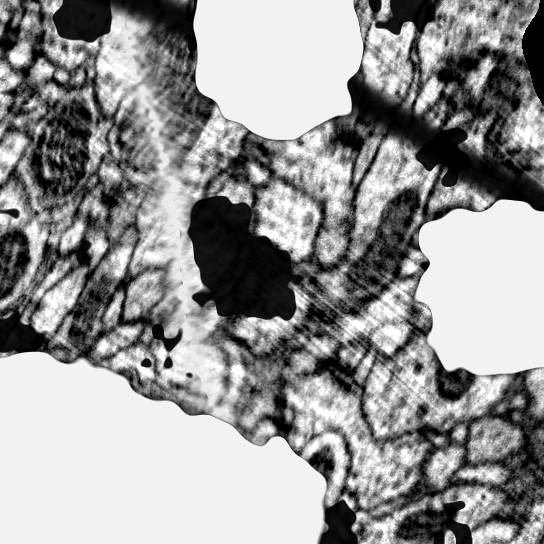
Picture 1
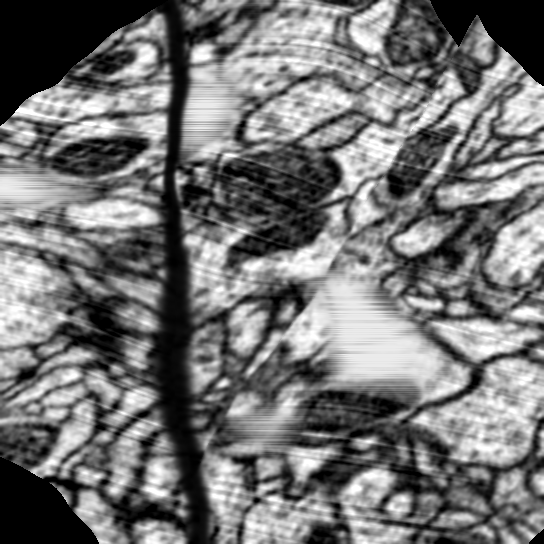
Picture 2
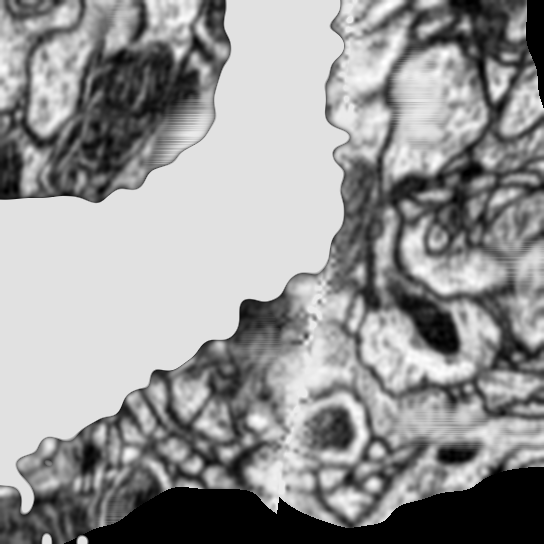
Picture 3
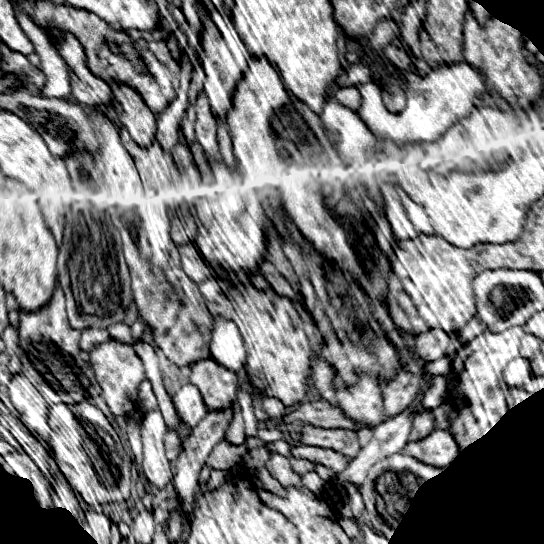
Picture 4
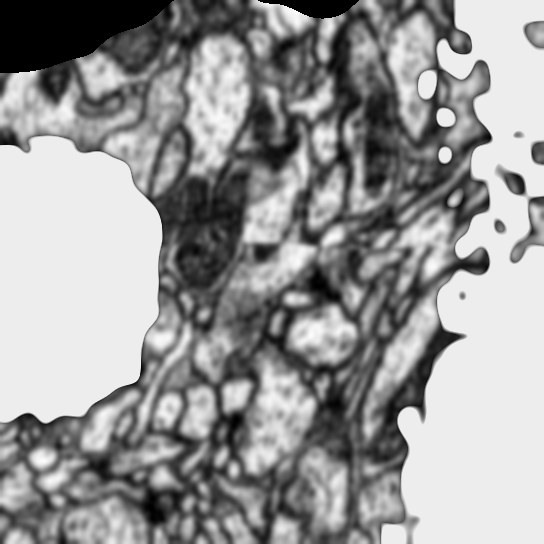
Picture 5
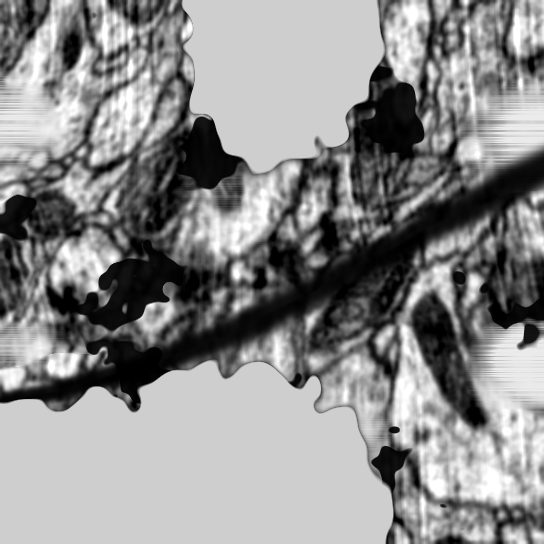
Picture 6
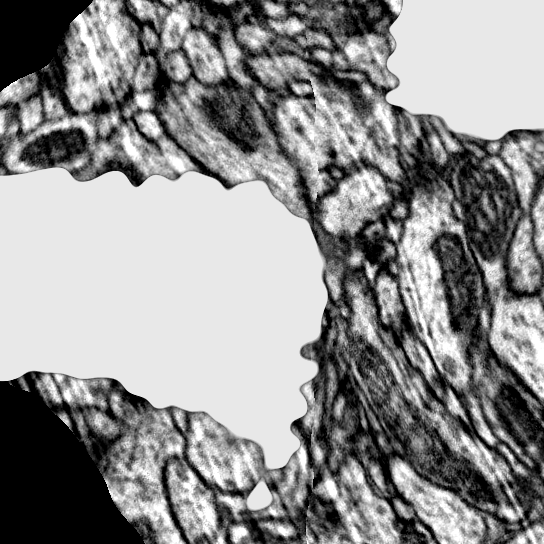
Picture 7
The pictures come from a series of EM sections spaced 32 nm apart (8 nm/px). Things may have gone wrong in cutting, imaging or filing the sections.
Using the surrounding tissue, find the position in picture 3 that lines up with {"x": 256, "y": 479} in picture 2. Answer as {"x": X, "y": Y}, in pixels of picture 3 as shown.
{"x": 339, "y": 327}

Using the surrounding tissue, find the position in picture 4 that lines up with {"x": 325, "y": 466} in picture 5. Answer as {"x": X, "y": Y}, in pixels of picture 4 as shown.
{"x": 345, "y": 341}

